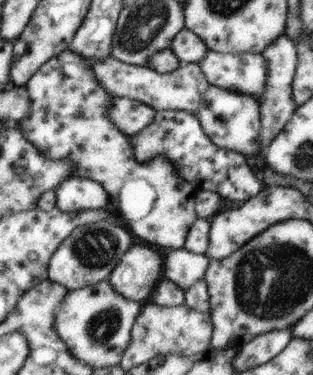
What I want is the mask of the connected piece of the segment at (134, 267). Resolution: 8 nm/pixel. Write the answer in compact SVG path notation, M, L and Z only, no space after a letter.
M135 244L135 248L131 248L131 252L127 252L117 266L119 268L115 268L115 272L111 272L107 280L115 288L115 292L133 302L143 302L149 294L153 294L157 282L163 280L163 258L141 244Z

